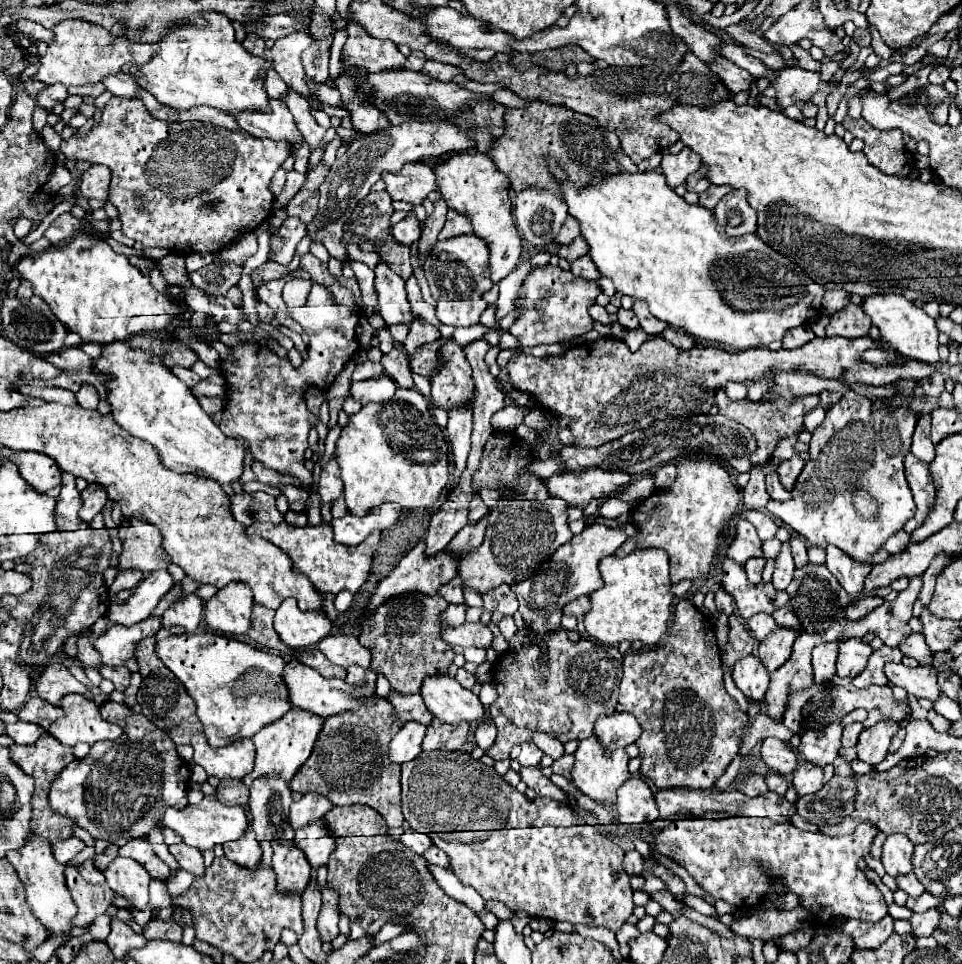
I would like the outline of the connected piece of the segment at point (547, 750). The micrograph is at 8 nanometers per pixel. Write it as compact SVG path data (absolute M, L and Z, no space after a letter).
M535 733L535 735L533 735L533 741L535 741L535 745L537 745L545 755L549 755L549 757L553 757L553 759L559 759L559 757L563 755L563 745L561 745L557 739L553 739L551 735L547 735L547 733Z

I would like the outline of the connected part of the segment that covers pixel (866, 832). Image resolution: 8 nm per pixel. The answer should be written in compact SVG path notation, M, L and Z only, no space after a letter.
M727 817L727 819L679 819L671 821L665 829L655 833L653 843L655 849L679 863L687 869L687 873L713 897L725 899L733 907L751 909L761 897L771 889L773 879L763 873L761 867L767 867L771 875L783 879L789 891L799 895L801 905L807 911L813 911L821 923L827 923L831 917L847 917L861 921L879 921L887 915L887 903L883 901L879 889L867 881L861 869L857 869L857 861L869 853L873 837L877 835L877 827L873 823L861 823L851 835L845 837L827 837L823 833L801 831L793 825L773 823L771 819L759 817Z

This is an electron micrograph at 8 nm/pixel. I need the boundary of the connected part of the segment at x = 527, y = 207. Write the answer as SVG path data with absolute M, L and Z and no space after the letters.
M527 187L515 195L515 223L523 237L537 245L553 243L563 221L567 219L567 205L563 199L541 187Z

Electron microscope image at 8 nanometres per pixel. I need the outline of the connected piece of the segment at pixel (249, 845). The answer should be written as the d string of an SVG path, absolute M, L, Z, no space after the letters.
M251 827L247 829L247 835L243 835L243 839L225 843L223 849L225 849L225 857L233 863L239 863L241 867L255 867L261 859L261 847Z

